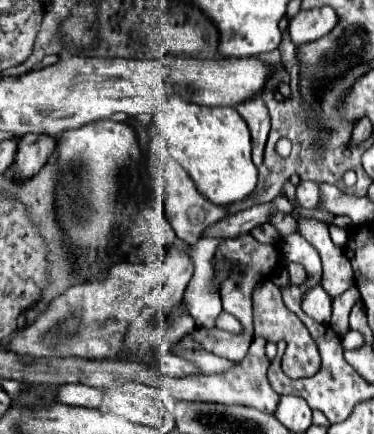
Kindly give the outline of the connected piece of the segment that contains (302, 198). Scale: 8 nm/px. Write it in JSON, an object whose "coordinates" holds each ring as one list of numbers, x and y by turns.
{"coordinates":[[305,180,295,186,295,198,303,208,315,208,319,202,319,188,315,182]]}

